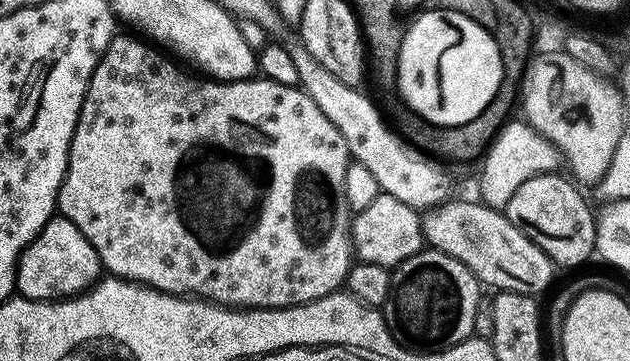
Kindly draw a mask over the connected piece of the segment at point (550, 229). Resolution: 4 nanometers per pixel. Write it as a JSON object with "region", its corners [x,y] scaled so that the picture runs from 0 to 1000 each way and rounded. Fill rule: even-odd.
{"region":[[[889,476],[852,479],[838,490],[808,546],[798,582],[837,662],[843,662],[878,720],[879,737],[910,745],[922,734],[948,687],[948,601],[929,546]]]}

